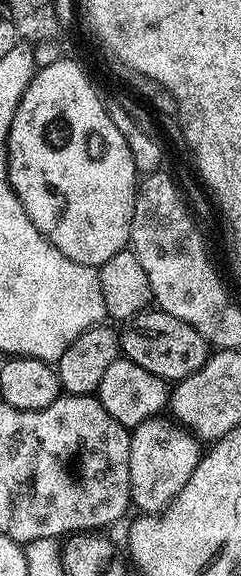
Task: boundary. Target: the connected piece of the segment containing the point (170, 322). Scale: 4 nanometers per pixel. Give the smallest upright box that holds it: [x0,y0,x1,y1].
[118,309,210,381]

